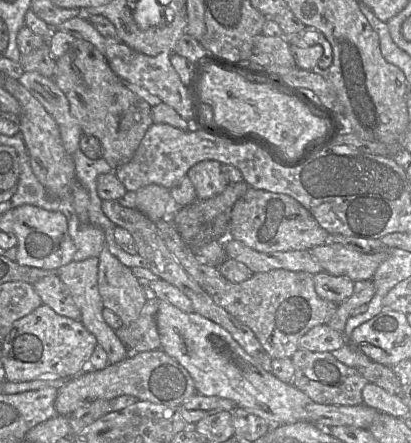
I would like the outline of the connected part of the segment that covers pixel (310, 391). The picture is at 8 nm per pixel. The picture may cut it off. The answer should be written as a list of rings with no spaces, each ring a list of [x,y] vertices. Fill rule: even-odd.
[[[299,348],[291,358],[295,368],[291,382],[313,402],[324,405],[355,406],[363,404],[362,390],[368,383],[356,370],[338,361],[331,352],[312,352]]]

